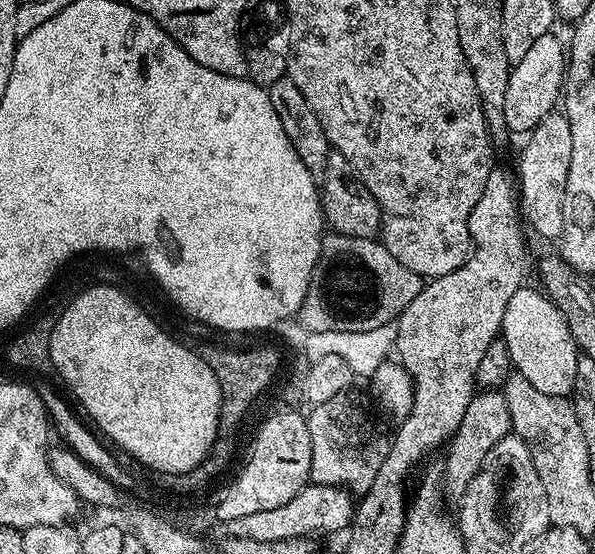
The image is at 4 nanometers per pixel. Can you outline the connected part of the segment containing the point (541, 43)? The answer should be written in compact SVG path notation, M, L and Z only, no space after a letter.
M551 33L537 39L528 49L528 54L511 66L508 94L504 97L504 121L507 132L529 133L536 125L540 125L545 115L551 114L557 108L554 107L557 103L559 106L564 95L568 51L563 40L561 43L556 35Z

